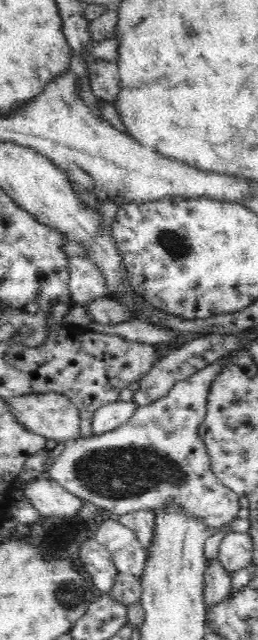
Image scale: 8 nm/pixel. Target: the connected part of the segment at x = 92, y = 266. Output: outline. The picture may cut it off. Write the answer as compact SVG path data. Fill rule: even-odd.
M70 258L70 292L72 303L86 305L98 298L111 297L110 285L98 263L89 258Z

